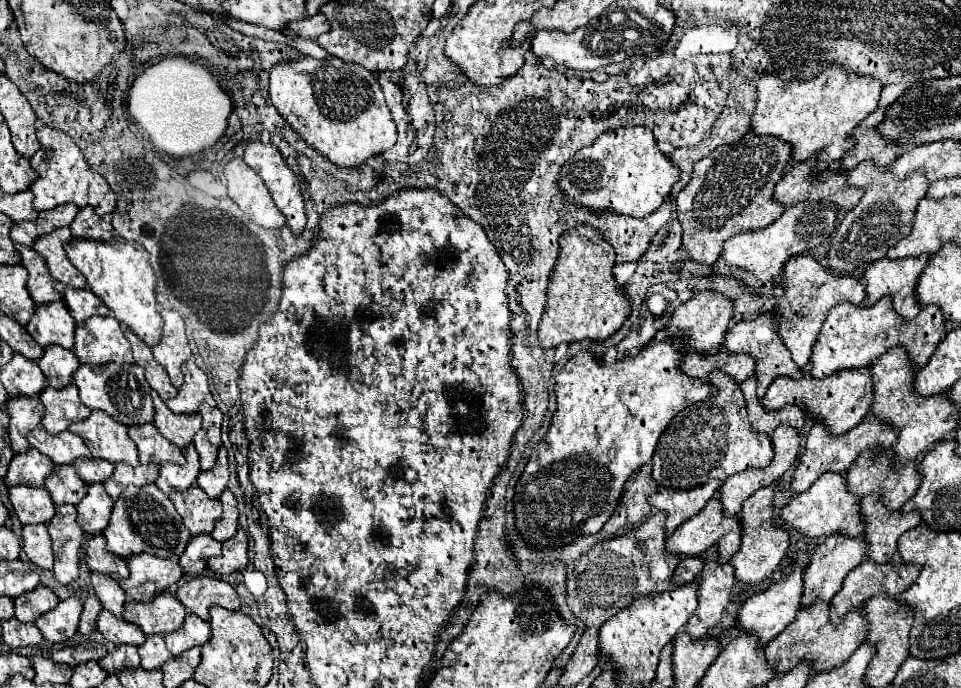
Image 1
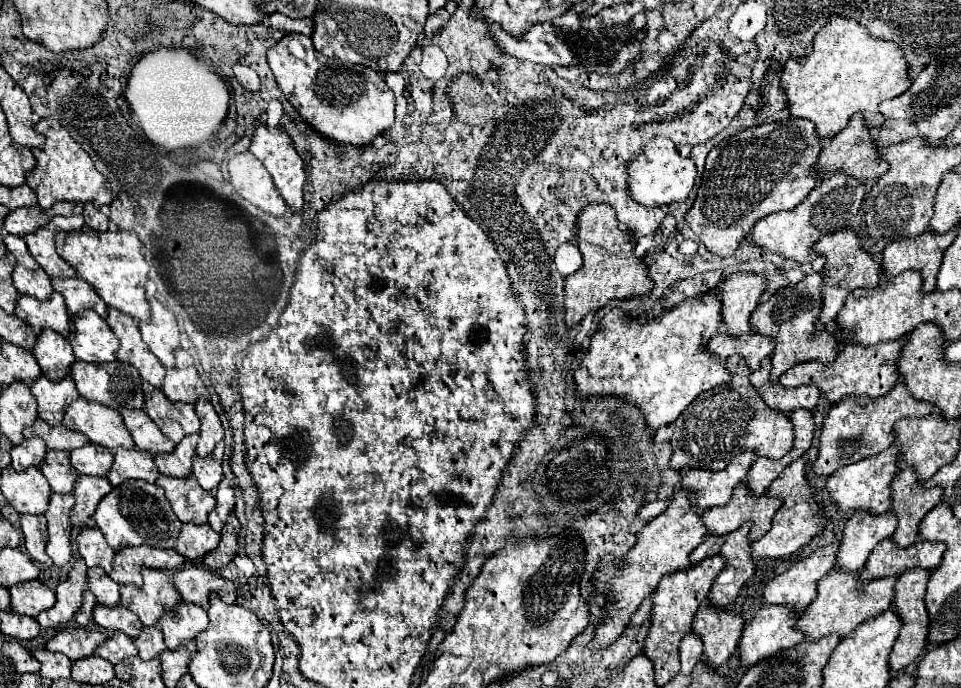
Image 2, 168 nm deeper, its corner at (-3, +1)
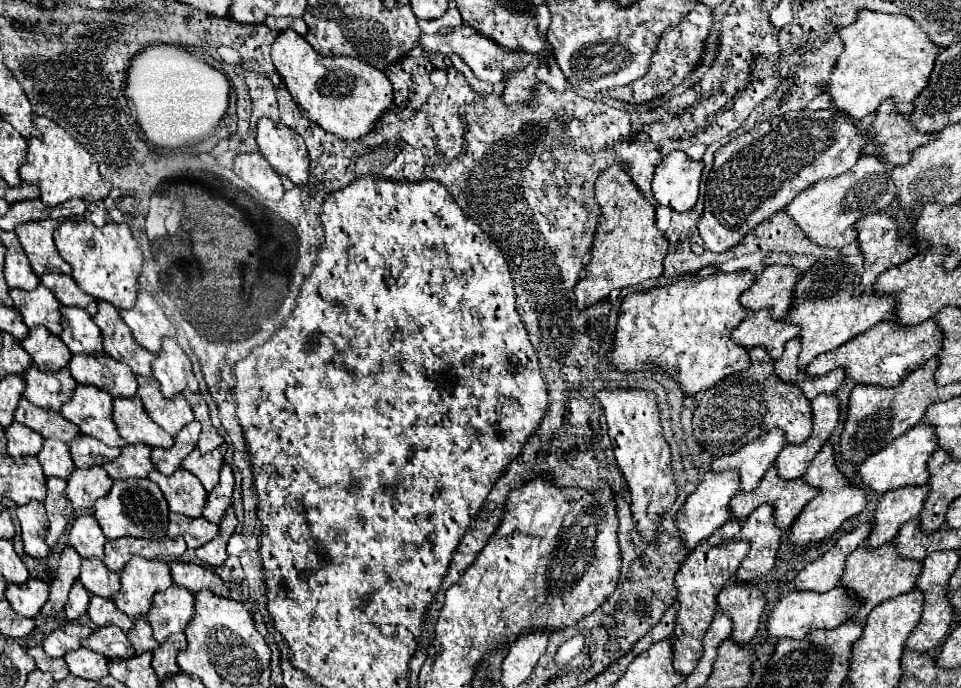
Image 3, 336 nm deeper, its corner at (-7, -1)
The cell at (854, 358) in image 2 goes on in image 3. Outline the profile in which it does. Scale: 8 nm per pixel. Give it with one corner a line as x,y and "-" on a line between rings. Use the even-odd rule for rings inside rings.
884,320
872,326
870,330
862,332
860,336
848,340
840,348
816,356
816,360
812,360
804,368
804,374
822,376
834,368
844,368
846,376
852,378
856,384
874,384
874,386
890,388
890,386
898,386
908,372
914,372
926,360
936,356
940,350
940,340
942,336
936,330
934,320
916,324
916,326
906,326
906,328
898,326
892,320

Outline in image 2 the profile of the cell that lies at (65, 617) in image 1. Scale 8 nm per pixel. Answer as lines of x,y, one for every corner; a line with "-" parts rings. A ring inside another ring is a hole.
78,558
68,572
68,578
58,582
56,586
56,604
38,614
38,622
42,628
56,628
74,618
74,612
80,608
82,590
86,590
86,570
82,558

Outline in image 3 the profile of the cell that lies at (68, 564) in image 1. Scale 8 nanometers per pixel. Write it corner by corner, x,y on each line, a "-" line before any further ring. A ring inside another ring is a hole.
48,478
48,496
44,500
50,528
46,534
46,544
54,550
58,544
58,538
66,532
68,520
74,518
74,508
72,502
64,496
66,480
62,478

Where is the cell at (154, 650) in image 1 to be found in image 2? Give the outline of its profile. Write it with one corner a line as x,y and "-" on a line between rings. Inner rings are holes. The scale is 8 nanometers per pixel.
148,626
148,628
142,628
140,634
134,638
134,646
138,648
138,656
142,660
150,660
150,658
156,658
160,652
166,650
164,646
164,640
162,640
162,634
160,634
160,628
158,626

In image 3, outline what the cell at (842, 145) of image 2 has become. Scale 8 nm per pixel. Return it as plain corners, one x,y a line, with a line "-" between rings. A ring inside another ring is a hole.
890,98
884,100
874,112
874,122
868,128
868,134
876,140
880,158
892,166
906,164
910,160
912,148
934,140
934,134
916,132
906,116
894,112

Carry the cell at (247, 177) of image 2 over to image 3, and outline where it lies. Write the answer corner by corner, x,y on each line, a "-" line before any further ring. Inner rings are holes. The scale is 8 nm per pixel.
260,152
238,154
234,158
234,172
246,184
250,184
260,196
264,196
268,200
274,200
274,202
282,200
282,196
284,196
282,180
272,170
272,166
268,164
268,160

